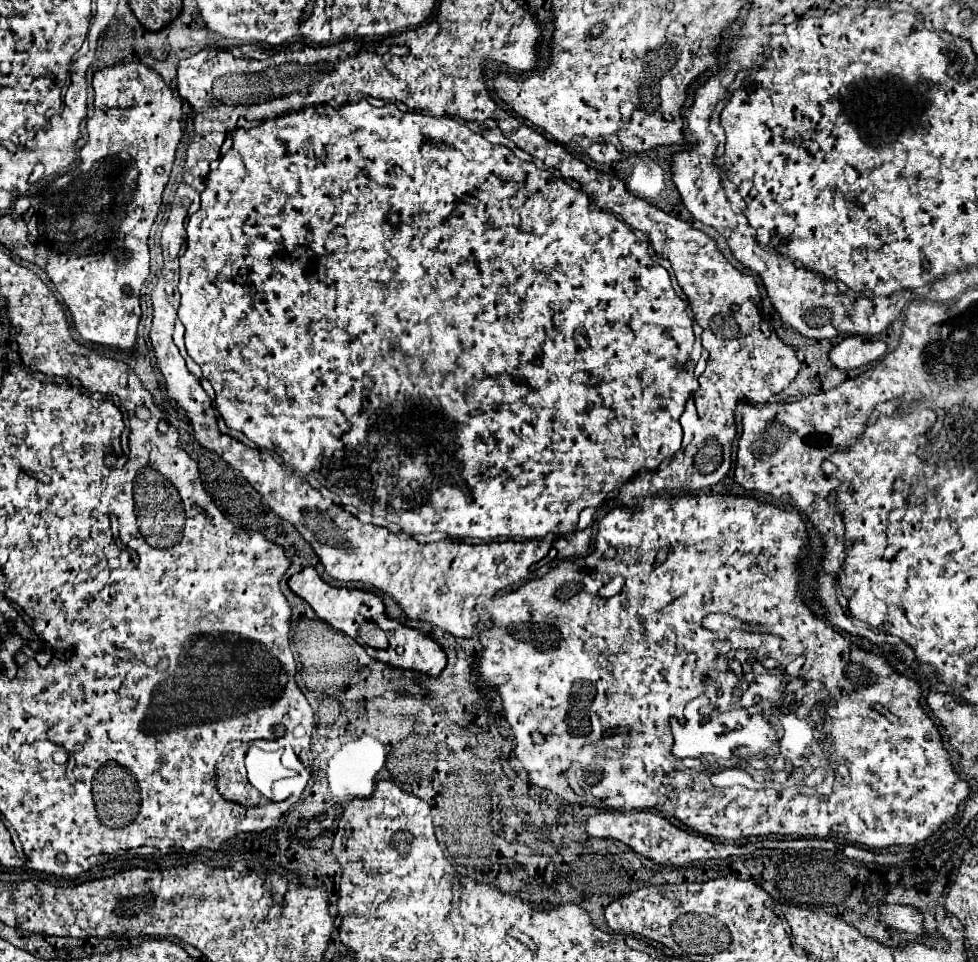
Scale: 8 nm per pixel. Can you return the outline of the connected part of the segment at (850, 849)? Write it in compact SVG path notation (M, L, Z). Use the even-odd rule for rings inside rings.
M852 844L844 845L844 848L842 848L842 853L848 858L852 858L855 860L862 860L864 864L872 860L872 854L873 854L864 848Z

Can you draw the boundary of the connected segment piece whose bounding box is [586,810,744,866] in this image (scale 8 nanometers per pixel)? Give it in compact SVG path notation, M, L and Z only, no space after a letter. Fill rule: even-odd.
M598 810L592 814L586 822L586 832L596 838L612 838L628 844L632 850L640 852L642 856L654 860L656 864L664 866L684 866L694 860L708 860L708 858L728 858L728 856L740 856L744 854L742 846L730 844L730 842L718 842L708 840L704 836L696 836L688 830L682 830L674 824L670 824L666 818L652 814L652 812L606 812Z

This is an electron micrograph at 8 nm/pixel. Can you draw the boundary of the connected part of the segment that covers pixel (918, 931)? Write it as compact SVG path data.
M880 902L878 906L880 906L880 920L884 920L888 928L900 932L912 932L916 936L926 936L924 916L918 908L906 904L888 904L888 902Z

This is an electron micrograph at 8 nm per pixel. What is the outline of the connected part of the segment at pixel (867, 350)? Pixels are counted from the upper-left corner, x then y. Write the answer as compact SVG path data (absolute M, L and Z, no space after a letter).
M848 336L830 350L830 360L840 370L852 370L878 360L880 356L884 356L884 352L886 344L882 340Z

